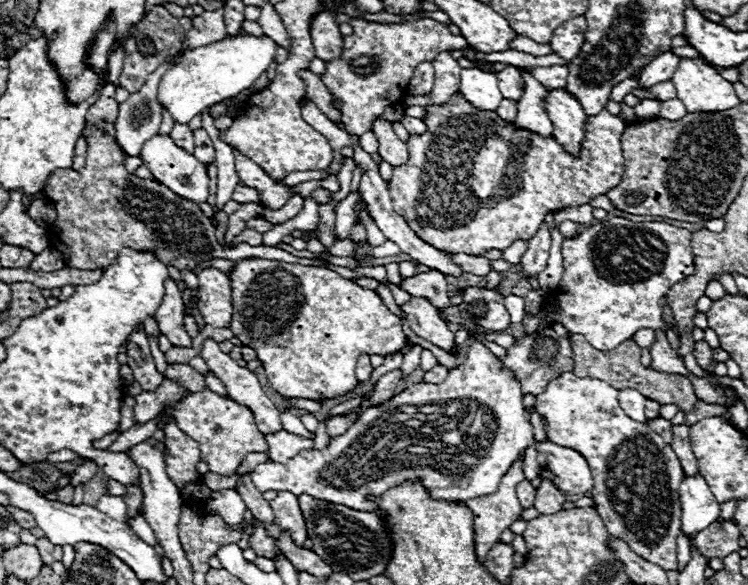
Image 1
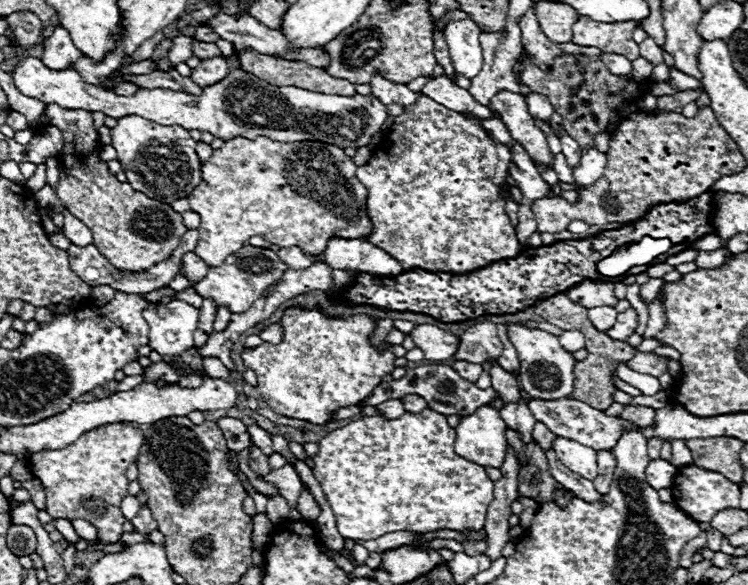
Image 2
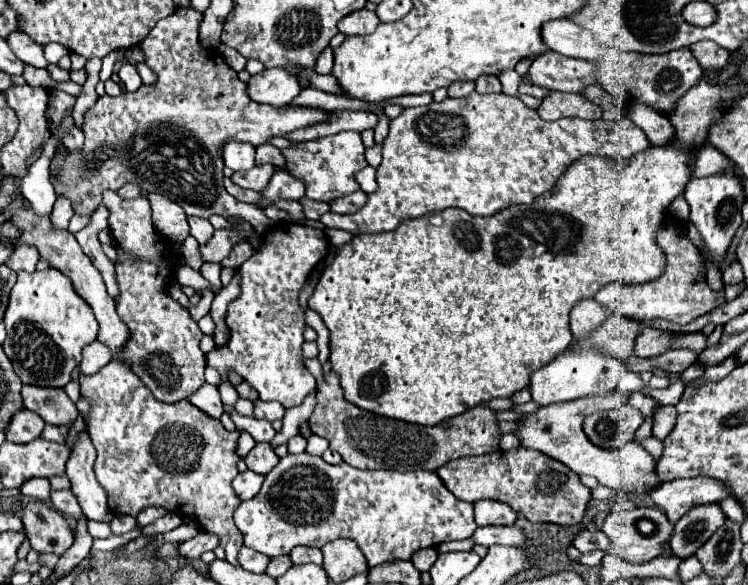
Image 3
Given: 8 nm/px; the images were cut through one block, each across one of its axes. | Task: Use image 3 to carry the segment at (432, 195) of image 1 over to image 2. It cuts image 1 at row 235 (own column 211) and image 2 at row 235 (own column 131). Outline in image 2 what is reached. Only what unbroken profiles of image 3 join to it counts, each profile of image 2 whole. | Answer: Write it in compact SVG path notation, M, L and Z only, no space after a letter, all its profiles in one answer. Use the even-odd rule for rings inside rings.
M420 96L416 104L406 106L404 114L394 120L394 128L386 134L378 154L374 150L368 164L360 166L356 172L368 188L366 206L372 220L372 234L368 240L384 252L390 252L390 256L394 256L404 270L422 268L426 272L466 274L504 258L516 258L520 244L506 216L504 198L498 194L500 184L506 182L508 164L512 158L510 148L492 142L476 120L448 110L426 96Z

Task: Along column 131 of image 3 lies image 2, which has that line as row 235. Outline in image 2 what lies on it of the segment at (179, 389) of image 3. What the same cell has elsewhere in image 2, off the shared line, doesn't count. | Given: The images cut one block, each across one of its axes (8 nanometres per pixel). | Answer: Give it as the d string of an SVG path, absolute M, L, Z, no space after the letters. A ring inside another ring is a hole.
M263 136L254 140L238 137L224 142L202 166L202 182L188 196L190 208L202 218L194 254L208 266L218 266L252 236L262 236L280 248L300 246L308 254L322 254L330 236L368 238L372 222L366 212L366 186L356 178L356 170L358 166L352 158L346 156L342 148L334 148L334 144L314 140L285 143Z

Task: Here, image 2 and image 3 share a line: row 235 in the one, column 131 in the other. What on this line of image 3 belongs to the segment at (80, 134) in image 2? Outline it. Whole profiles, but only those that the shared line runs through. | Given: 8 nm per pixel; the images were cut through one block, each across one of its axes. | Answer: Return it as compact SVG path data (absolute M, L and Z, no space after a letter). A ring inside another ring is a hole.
M176 8L170 16L158 20L158 24L150 30L150 34L140 42L140 48L142 48L142 52L144 52L144 62L156 72L158 80L156 80L154 84L150 84L150 86L140 86L136 92L124 92L124 94L114 96L114 98L108 96L108 94L106 94L106 96L100 96L98 102L86 112L86 116L84 116L84 136L86 136L84 150L82 150L80 154L76 154L76 156L74 156L72 152L68 152L64 170L62 170L62 174L54 180L56 194L64 194L64 196L70 198L72 208L74 208L74 214L78 214L78 216L90 216L90 214L96 210L96 206L102 202L102 190L110 188L110 190L116 192L116 190L122 188L124 184L132 182L132 184L138 184L138 186L140 186L144 192L148 192L148 194L150 194L150 192L156 192L156 194L160 194L160 196L164 196L164 198L170 198L172 202L176 202L178 206L182 206L182 210L184 210L188 216L198 216L198 218L210 218L212 214L220 214L220 216L224 216L224 218L240 216L240 218L248 220L248 222L256 228L258 234L264 234L264 232L272 226L272 222L264 216L264 212L262 212L260 208L256 208L254 204L242 204L242 202L238 202L234 196L230 196L230 194L226 192L226 188L224 188L224 184L222 184L224 174L216 174L216 154L222 154L224 144L230 142L230 140L248 140L250 144L260 146L260 144L270 142L274 136L286 136L286 134L290 134L290 132L294 132L294 130L310 128L310 126L314 126L314 124L326 122L326 120L330 118L330 112L320 110L320 108L306 108L306 106L282 106L282 108L274 108L274 106L268 106L268 104L258 104L258 102L254 102L254 100L248 96L248 84L238 78L238 72L234 72L234 70L226 64L224 56L218 54L218 50L204 48L204 46L200 44L200 40L198 40L198 22L200 22L200 20L202 20L202 14L196 12L196 10L192 10L192 8Z

